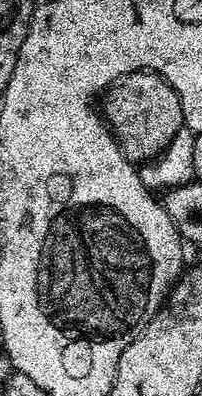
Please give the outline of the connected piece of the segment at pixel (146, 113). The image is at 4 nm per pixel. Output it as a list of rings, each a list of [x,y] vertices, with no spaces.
[[[149,69],[125,76],[105,96],[105,99],[105,122],[114,138],[117,139],[118,146],[124,152],[125,158],[135,164],[141,165],[157,159],[162,150],[176,137],[178,131],[183,130],[184,108],[181,101],[178,100],[178,94],[174,92],[167,79],[154,74]]]

